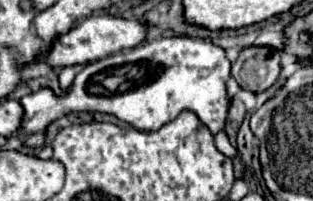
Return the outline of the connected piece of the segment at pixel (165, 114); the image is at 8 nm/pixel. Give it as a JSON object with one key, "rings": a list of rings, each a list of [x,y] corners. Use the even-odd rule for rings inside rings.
{"rings":[[[178,36],[146,42],[126,52],[116,52],[108,58],[86,64],[76,76],[72,92],[56,96],[50,88],[40,88],[24,96],[24,122],[20,136],[36,134],[50,122],[70,112],[104,112],[138,130],[158,130],[172,118],[176,110],[194,110],[212,134],[224,128],[228,112],[226,80],[230,76],[230,60],[226,52],[206,40]]]}

